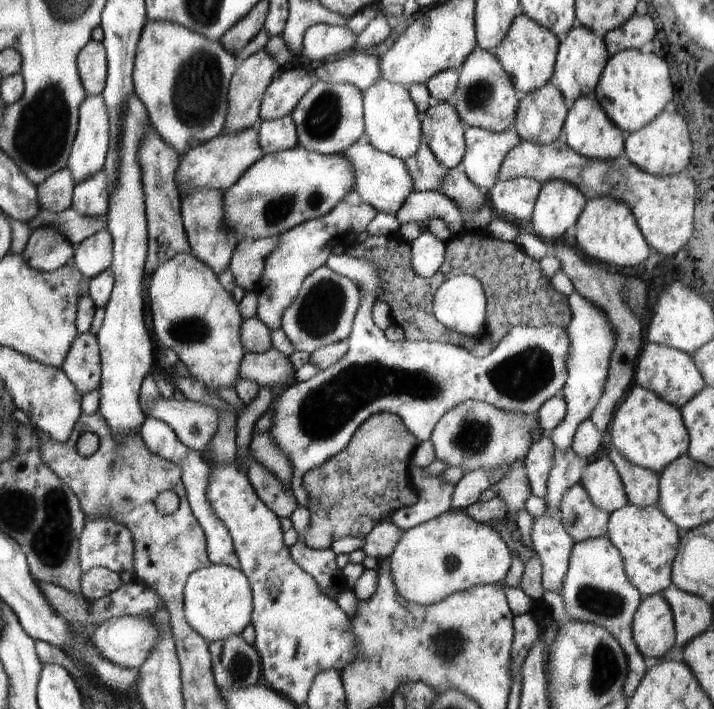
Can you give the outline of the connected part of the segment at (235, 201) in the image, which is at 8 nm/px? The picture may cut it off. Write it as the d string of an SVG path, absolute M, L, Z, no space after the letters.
M296 146L284 152L278 151L264 155L242 174L234 186L224 191L226 226L236 232L238 241L242 238L256 240L256 238L278 236L307 220L328 214L340 200L351 199L352 188L354 188L354 170L342 153L322 156L322 154L308 152L305 148Z

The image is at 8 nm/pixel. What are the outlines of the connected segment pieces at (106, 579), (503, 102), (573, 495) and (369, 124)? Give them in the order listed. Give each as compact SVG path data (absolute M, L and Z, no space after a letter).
M104 567L92 568L81 576L81 593L87 600L100 600L118 590L122 584L119 573Z
M476 45L458 71L459 79L451 103L463 123L496 134L513 128L521 95L515 90L511 78L495 55Z
M581 482L566 490L566 494L560 500L557 517L575 543L607 536L610 515L590 502L590 496Z
M380 80L363 91L365 132L370 144L400 160L414 156L423 136L421 118L410 93L401 84Z

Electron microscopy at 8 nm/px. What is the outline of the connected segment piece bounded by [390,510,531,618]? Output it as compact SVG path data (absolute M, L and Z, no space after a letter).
M467 510L452 513L446 511L438 518L404 531L394 552L390 554L390 570L396 592L402 599L424 606L436 604L452 596L452 592L456 594L478 584L502 586L510 612L515 618L529 612L531 601L520 587L508 588L504 584L511 560L511 552L496 530L479 523Z

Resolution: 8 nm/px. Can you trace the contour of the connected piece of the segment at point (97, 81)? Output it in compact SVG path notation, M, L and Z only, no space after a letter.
M90 40L78 58L79 75L87 96L101 94L107 80L107 51L103 42Z

